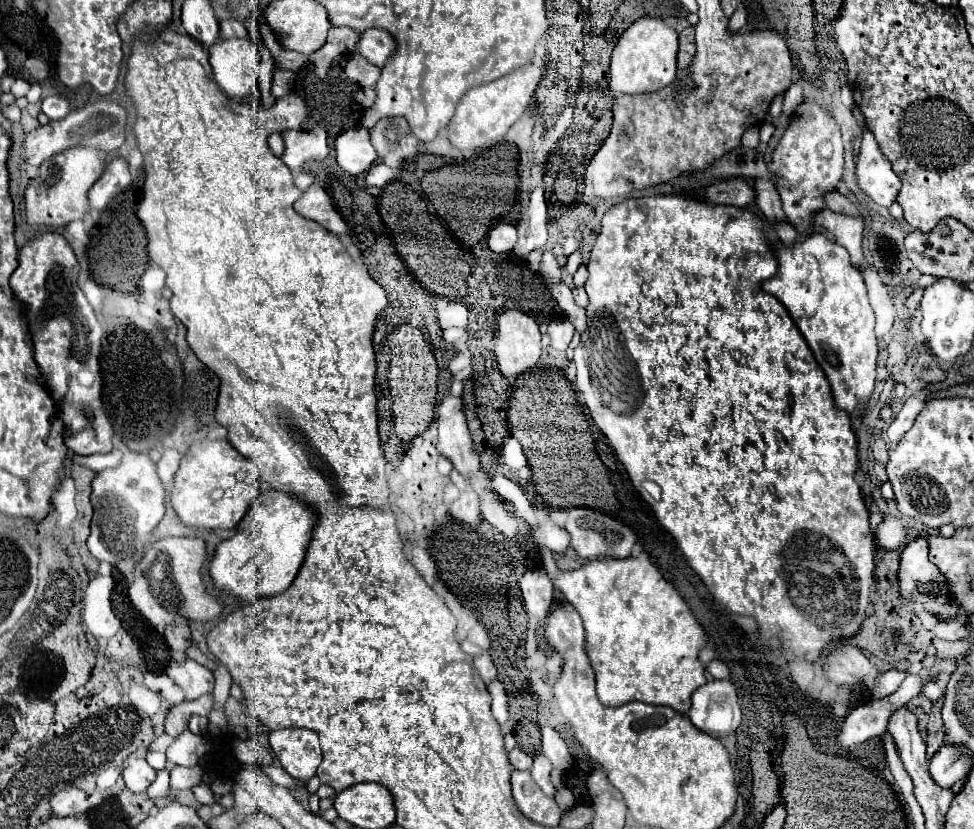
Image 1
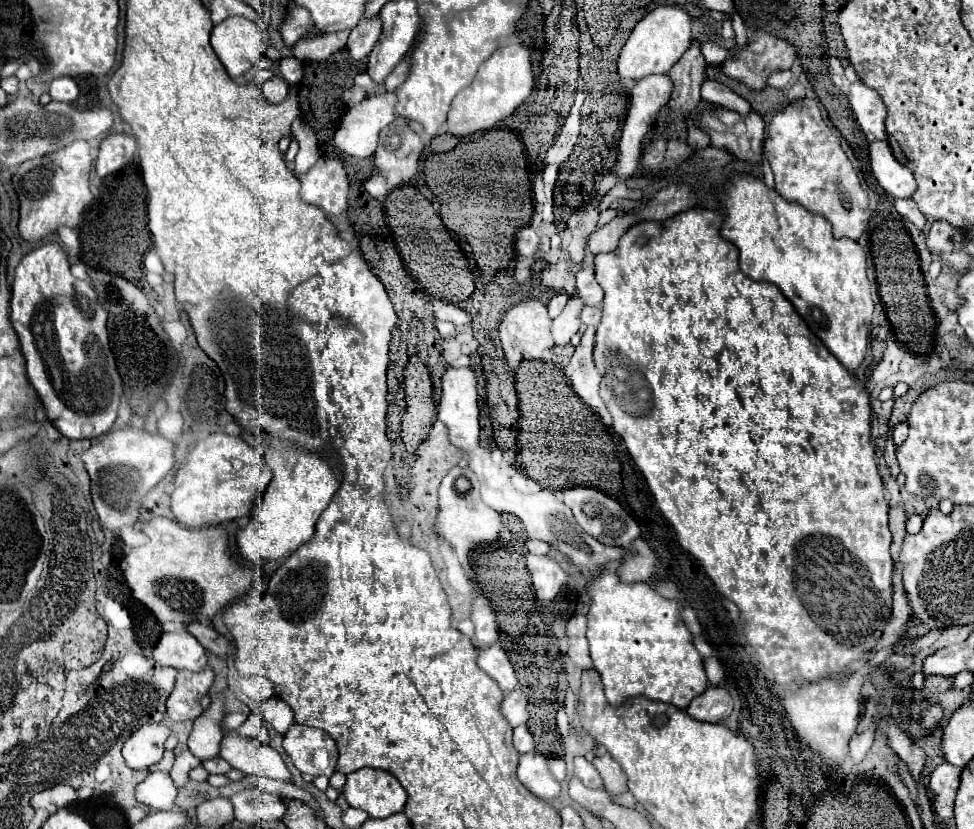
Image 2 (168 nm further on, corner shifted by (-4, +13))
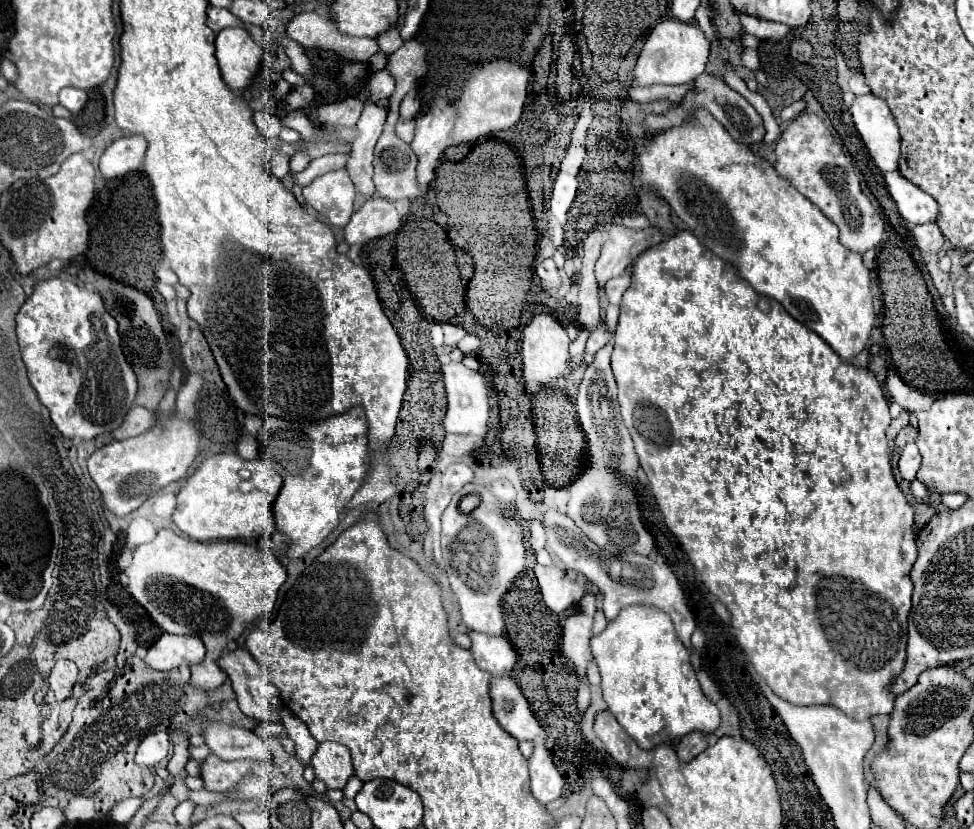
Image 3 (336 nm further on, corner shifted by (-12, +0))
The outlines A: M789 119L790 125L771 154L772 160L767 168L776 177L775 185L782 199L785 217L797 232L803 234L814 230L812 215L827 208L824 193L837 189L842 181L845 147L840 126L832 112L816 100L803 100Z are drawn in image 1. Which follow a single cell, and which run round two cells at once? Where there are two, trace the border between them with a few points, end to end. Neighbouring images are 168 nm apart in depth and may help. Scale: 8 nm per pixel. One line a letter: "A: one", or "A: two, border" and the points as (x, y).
A: one

